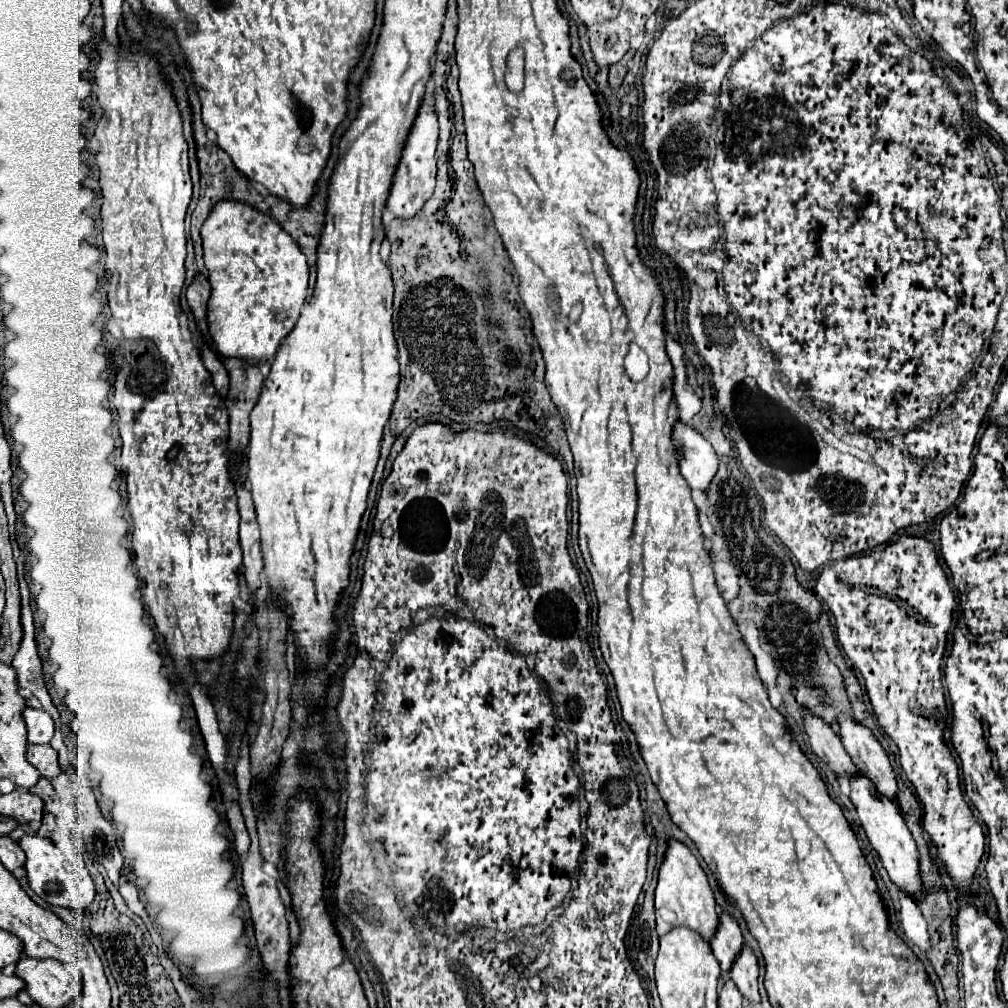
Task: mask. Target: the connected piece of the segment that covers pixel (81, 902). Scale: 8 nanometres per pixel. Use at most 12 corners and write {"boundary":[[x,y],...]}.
{"boundary":[[22,836],[30,888],[48,904],[84,910],[94,882],[48,838]]}

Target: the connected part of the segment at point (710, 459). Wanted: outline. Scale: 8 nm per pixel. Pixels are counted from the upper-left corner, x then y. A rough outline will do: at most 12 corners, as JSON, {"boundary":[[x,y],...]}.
{"boundary":[[676,420],[672,440],[688,486],[706,490],[718,470],[712,444]]}

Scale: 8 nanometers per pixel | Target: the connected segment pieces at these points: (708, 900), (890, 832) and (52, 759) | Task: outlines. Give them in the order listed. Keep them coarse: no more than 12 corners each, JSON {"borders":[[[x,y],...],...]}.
{"borders":[[[670,840],[656,886],[658,936],[710,942],[720,916],[696,856]],[[862,774],[850,800],[890,880],[920,896],[918,850],[894,800]],[[48,744],[28,746],[26,758],[44,778],[60,774],[58,754]]]}

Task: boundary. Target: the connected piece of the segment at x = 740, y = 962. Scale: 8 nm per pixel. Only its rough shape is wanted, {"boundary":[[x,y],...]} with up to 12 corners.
{"boundary":[[744,946],[730,974],[740,994],[760,1004],[758,960]]}

